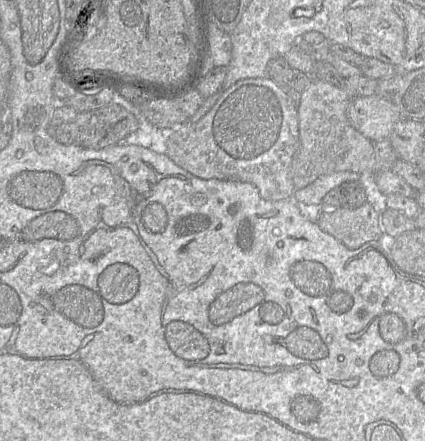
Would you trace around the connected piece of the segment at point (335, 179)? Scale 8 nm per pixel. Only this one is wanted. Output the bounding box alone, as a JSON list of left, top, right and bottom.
[293,172,360,206]

